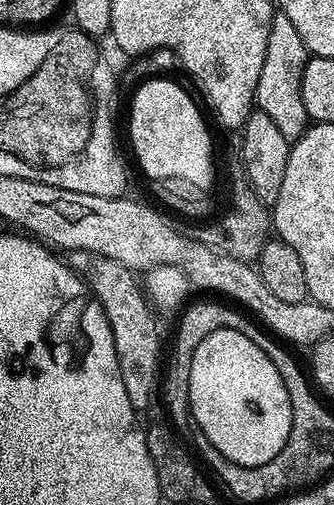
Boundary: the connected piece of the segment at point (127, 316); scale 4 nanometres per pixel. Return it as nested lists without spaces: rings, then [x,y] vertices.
[[[78,249],[68,254],[67,264],[103,307],[103,315],[111,327],[111,339],[115,339],[115,355],[119,359],[119,375],[123,375],[123,387],[127,387],[127,399],[131,399],[138,410],[144,411],[149,400],[158,396],[163,357],[161,361],[161,337],[157,334],[154,310],[138,274],[123,267],[123,263],[115,263],[115,259]]]

